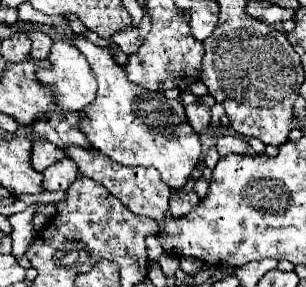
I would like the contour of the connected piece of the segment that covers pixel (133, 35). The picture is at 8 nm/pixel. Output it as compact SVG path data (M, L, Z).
M130 28L130 30L126 30L126 32L120 32L120 34L116 34L114 38L112 38L118 46L120 46L120 50L124 52L124 54L134 54L140 46L142 46L142 40L140 40L140 32L134 32L134 28Z

